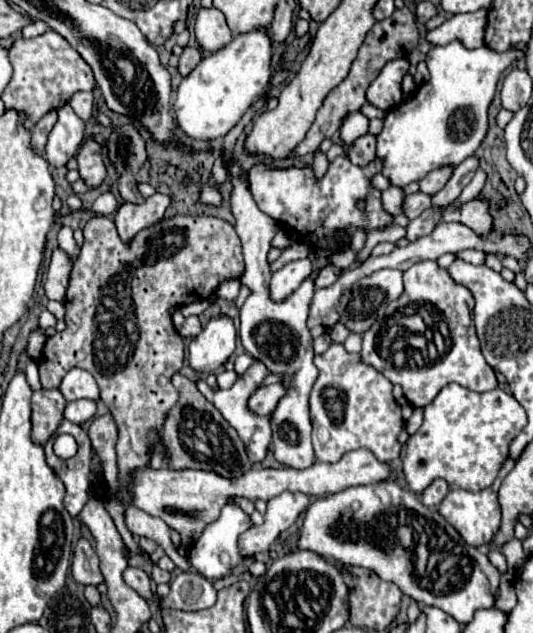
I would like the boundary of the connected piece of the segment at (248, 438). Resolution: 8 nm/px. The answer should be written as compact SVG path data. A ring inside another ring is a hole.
M255 361L243 375L239 375L239 379L235 381L235 385L229 387L229 389L217 389L217 391L213 391L203 379L197 379L197 389L201 391L201 395L203 395L207 401L211 401L217 409L221 409L221 415L225 415L227 423L233 425L233 429L239 433L241 441L245 443L245 451L247 451L249 459L251 459L255 465L261 463L261 461L267 457L267 453L269 453L269 445L271 445L271 419L269 419L269 417L263 417L263 415L255 415L255 413L247 407L247 401L249 401L249 397L263 385L263 381L265 381L267 375L269 375L269 369L265 367L265 363Z

